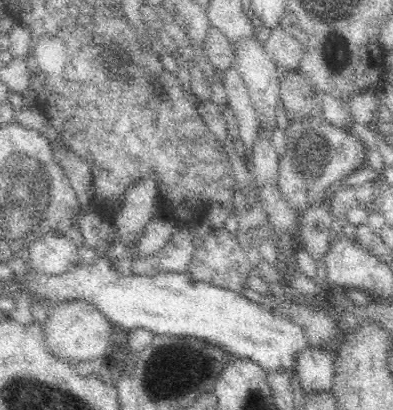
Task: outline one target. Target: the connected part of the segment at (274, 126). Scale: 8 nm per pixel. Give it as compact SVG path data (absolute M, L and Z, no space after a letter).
M245 39L235 43L236 51L233 64L243 73L242 78L247 86L252 106L255 108L256 120L260 125L260 133L271 141L273 133L280 129L277 122L277 105L280 101L280 80L278 69L266 53L260 42L255 39Z

